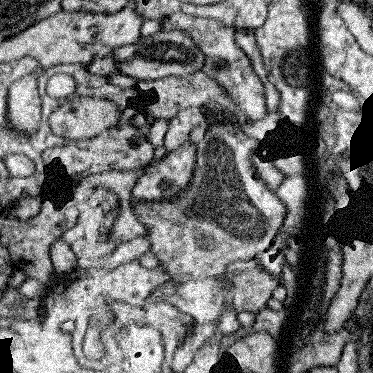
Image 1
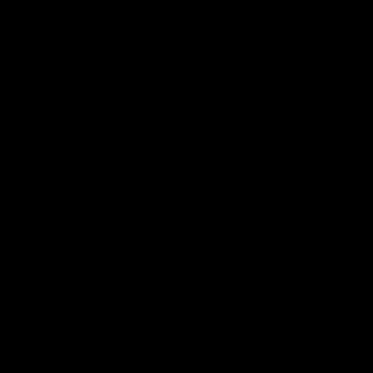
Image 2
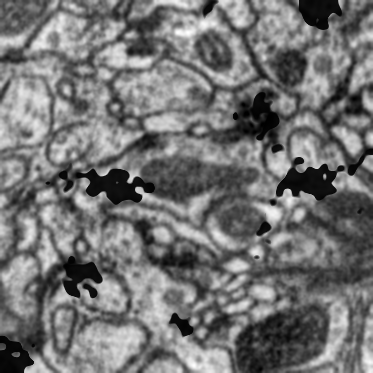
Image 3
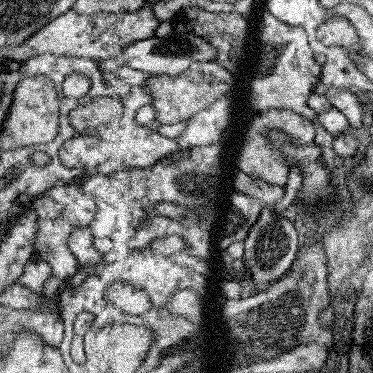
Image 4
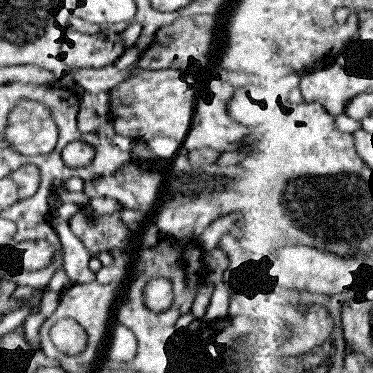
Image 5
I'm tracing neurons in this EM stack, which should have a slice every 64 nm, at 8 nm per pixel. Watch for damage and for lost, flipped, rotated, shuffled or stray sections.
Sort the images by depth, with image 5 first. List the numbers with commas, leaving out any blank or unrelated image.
5, 3, 4, 1

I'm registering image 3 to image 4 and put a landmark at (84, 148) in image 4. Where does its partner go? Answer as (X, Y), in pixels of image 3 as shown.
(68, 145)

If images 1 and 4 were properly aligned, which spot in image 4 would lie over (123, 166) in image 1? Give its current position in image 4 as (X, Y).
(140, 161)

